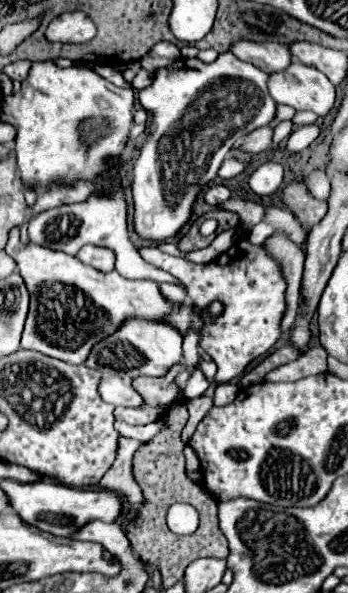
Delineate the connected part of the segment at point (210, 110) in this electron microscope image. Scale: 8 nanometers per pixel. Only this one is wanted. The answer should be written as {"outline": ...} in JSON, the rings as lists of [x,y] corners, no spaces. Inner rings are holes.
{"outline":[[[230,51],[218,55],[214,63],[204,63],[196,59],[178,59],[168,67],[162,67],[154,73],[152,85],[138,93],[138,101],[150,117],[150,133],[146,135],[140,155],[134,163],[134,181],[132,181],[132,201],[134,201],[134,223],[136,231],[150,241],[166,241],[176,235],[190,217],[192,203],[200,189],[208,185],[230,149],[244,139],[250,131],[268,125],[274,119],[276,103],[266,91],[268,73],[260,71],[252,63],[246,63],[234,57]]]}

